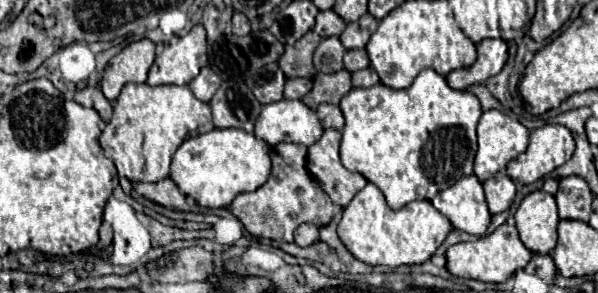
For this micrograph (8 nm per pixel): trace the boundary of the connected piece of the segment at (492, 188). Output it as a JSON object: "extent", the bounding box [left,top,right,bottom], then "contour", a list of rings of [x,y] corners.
{"extent":[484,172,516,214],"contour":[[[498,172],[494,178],[484,182],[484,194],[486,194],[490,214],[500,214],[510,208],[516,188],[506,172]]]}

